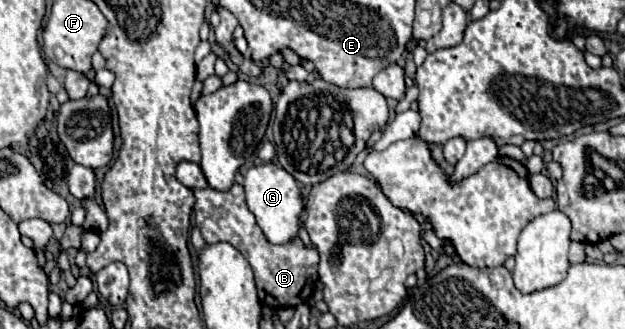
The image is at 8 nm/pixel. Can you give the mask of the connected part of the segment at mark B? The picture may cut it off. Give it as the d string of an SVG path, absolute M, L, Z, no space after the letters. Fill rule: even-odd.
M235 184L227 192L217 192L213 188L197 188L195 194L195 220L207 244L215 242L229 242L235 246L255 272L255 286L259 292L259 300L263 306L281 308L281 306L297 306L307 302L313 294L313 286L317 282L317 264L319 254L317 250L305 248L301 240L293 240L283 246L275 246L267 242L261 228L255 222L253 212L247 208L245 192L239 184Z

